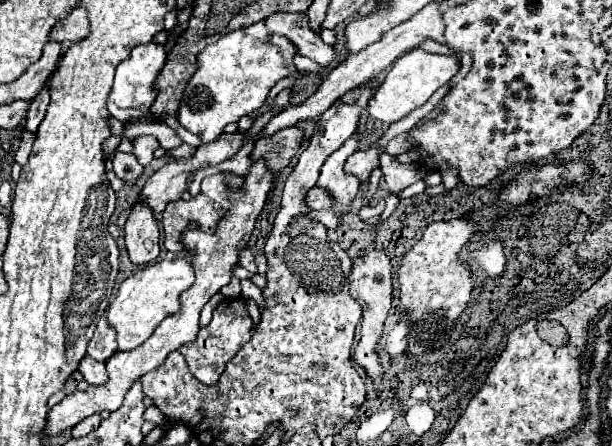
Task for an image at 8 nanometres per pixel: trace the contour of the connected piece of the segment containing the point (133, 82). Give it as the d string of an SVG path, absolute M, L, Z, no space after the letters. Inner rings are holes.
M148 42L148 44L138 44L134 46L132 54L122 60L116 68L116 76L114 76L114 86L108 94L108 112L110 116L118 118L120 122L139 121L142 123L162 123L171 127L182 139L183 142L192 145L195 148L201 146L202 142L198 136L192 134L186 130L179 123L178 119L174 116L168 116L164 114L162 118L156 119L152 116L150 110L150 104L154 102L154 96L156 96L156 90L154 90L154 80L160 72L160 68L164 66L164 60L166 60L166 52L160 44L154 44L154 42Z

